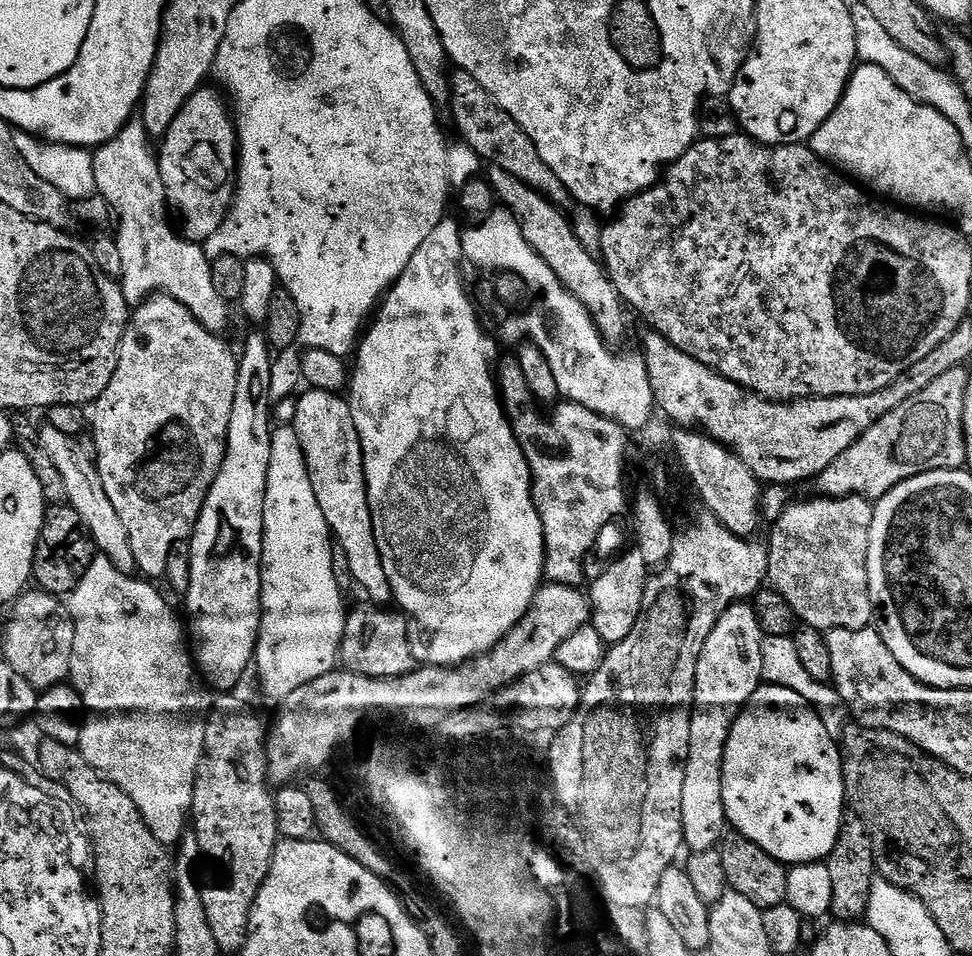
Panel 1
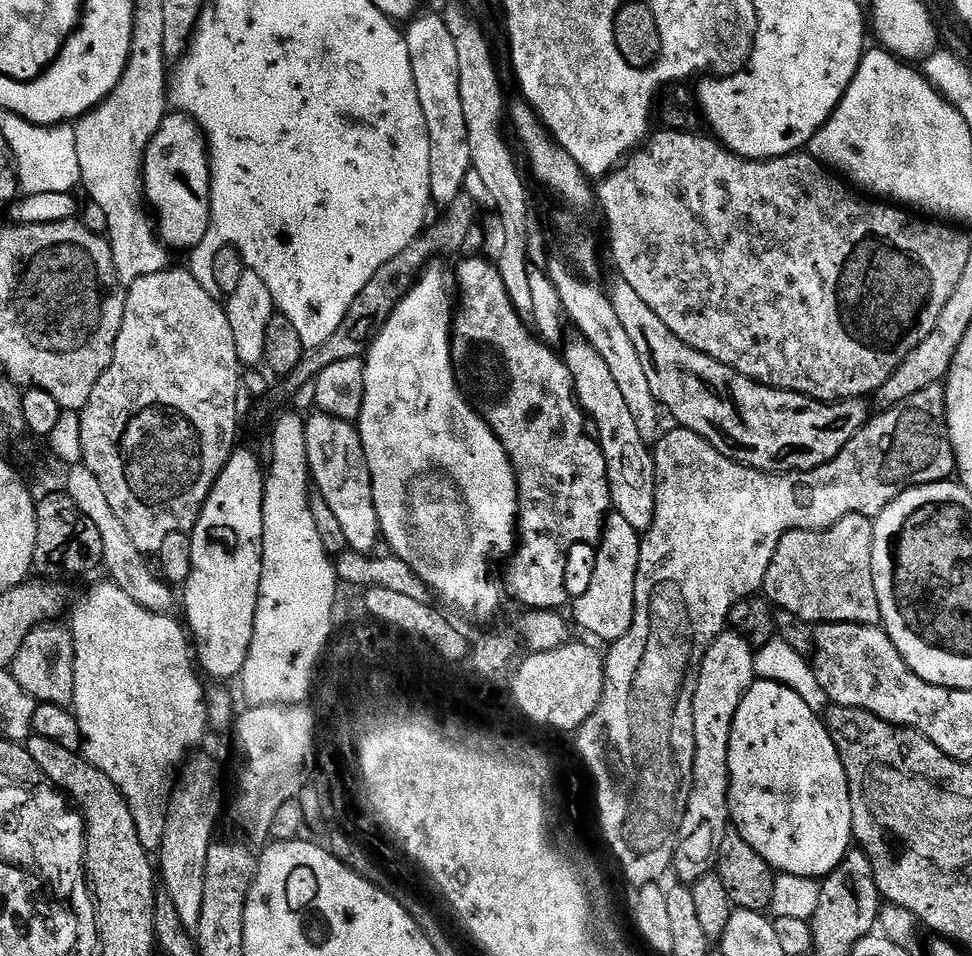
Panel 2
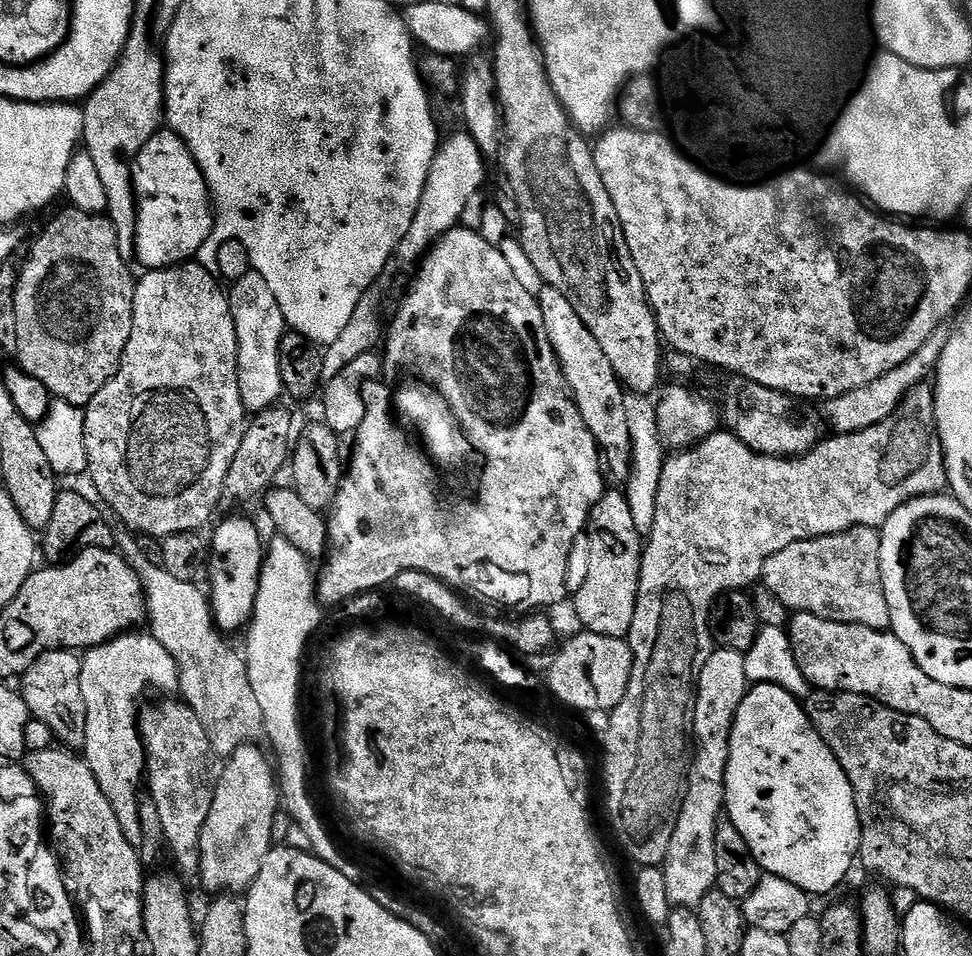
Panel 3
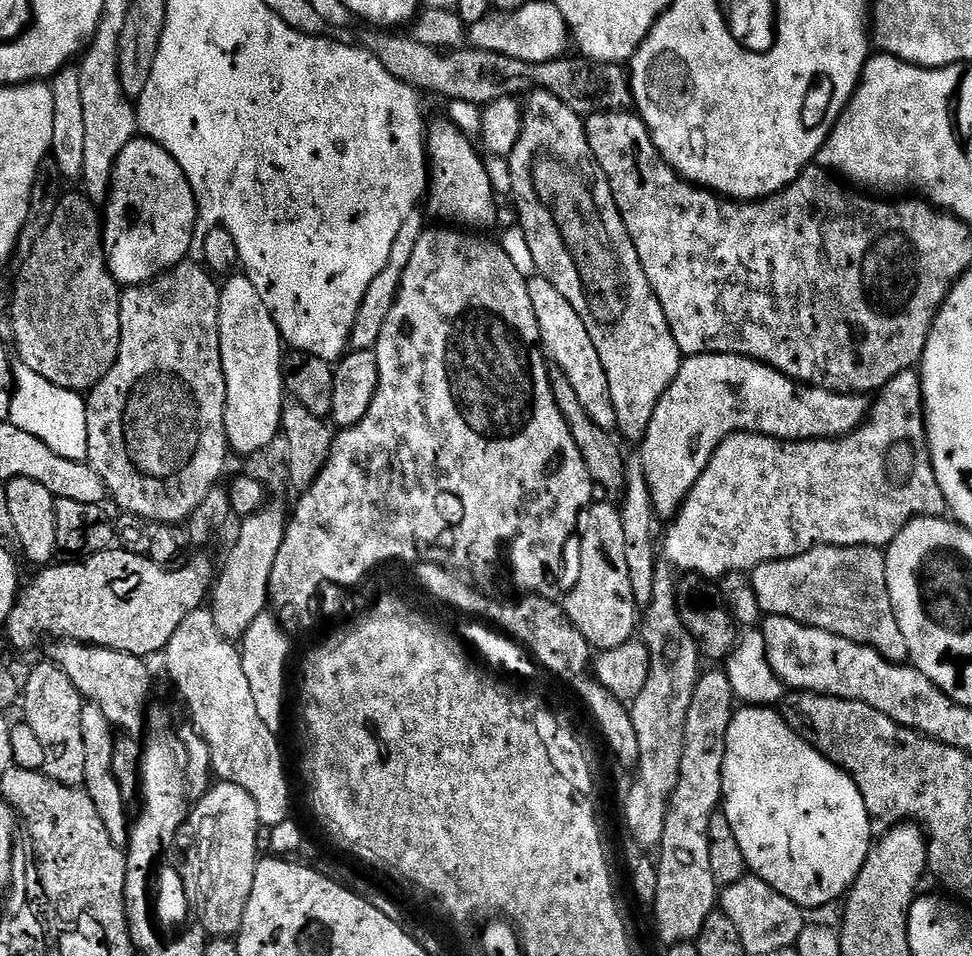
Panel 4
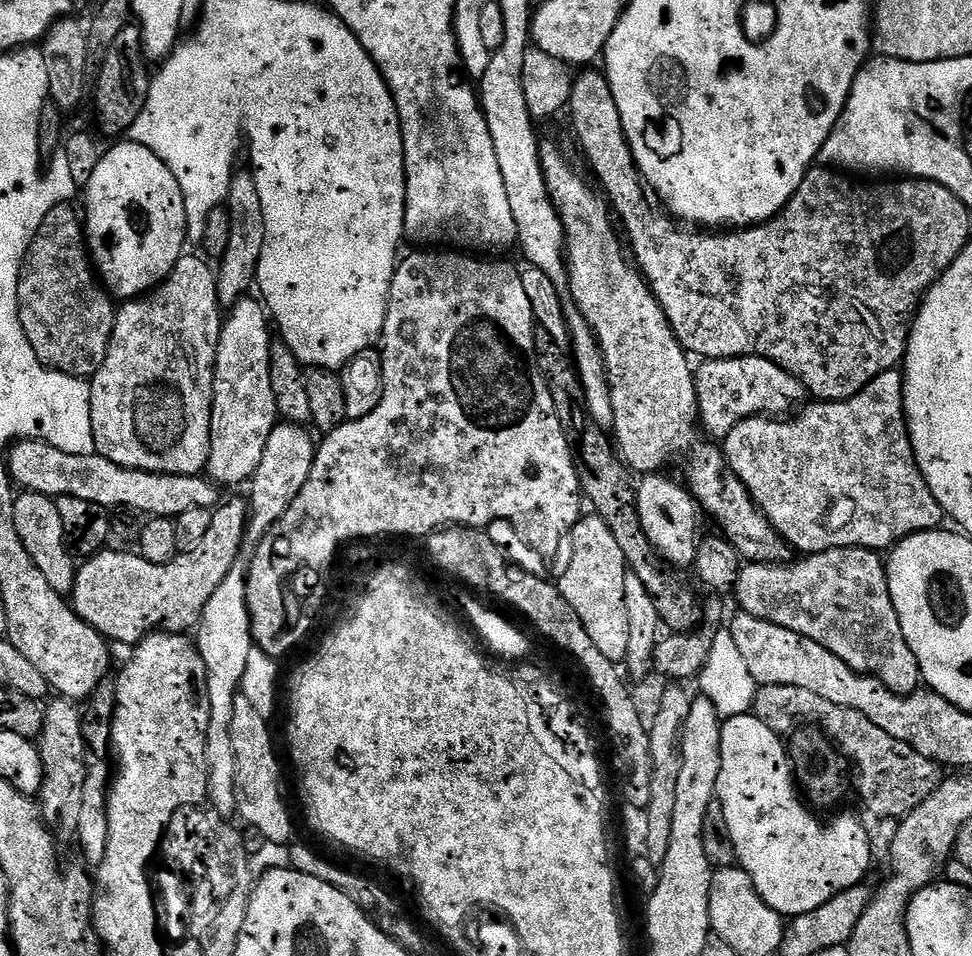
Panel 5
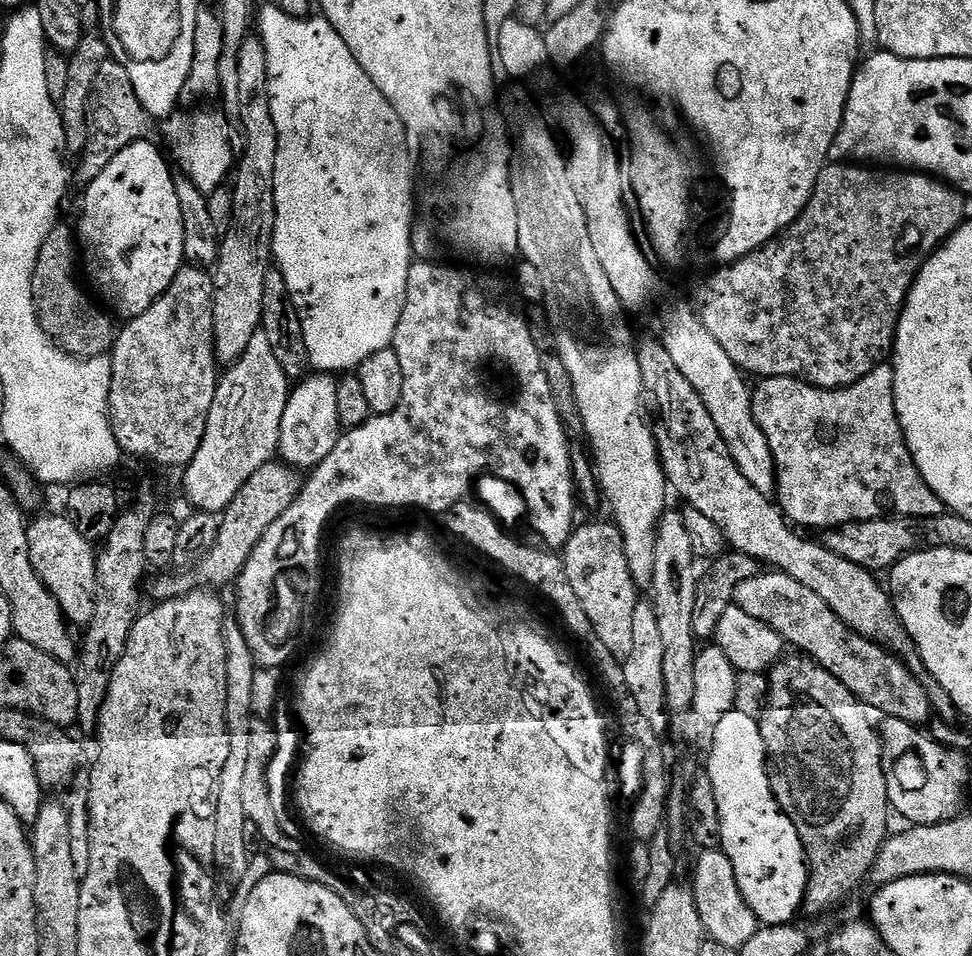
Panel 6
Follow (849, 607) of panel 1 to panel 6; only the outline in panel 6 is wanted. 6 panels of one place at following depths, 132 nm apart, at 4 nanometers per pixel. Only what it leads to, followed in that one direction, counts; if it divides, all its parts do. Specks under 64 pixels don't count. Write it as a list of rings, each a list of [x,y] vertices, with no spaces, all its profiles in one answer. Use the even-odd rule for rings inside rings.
[[[768,570],[742,582],[736,588],[734,604],[735,607],[746,610],[750,618],[758,618],[758,622],[766,622],[766,626],[774,629],[791,647],[792,644],[796,647],[793,649],[799,650],[805,657],[815,660],[830,674],[834,674],[834,678],[838,678],[838,682],[842,682],[842,686],[846,686],[846,690],[850,690],[861,705],[869,709],[877,708],[884,716],[893,716],[902,722],[917,726],[924,726],[928,716],[933,715],[932,703],[928,701],[922,682],[916,679],[916,676],[904,665],[903,660],[893,656],[885,648],[878,647],[873,640],[862,638],[854,630],[850,630],[834,614],[834,610],[830,610],[830,606],[826,606],[826,602],[822,602],[822,598],[814,594],[814,590],[802,586],[802,582],[794,582],[794,578],[790,578],[785,572]]]

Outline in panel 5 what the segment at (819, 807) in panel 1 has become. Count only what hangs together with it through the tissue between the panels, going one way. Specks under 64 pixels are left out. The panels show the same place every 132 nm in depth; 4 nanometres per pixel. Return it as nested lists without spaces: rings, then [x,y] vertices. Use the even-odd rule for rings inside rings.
[[[754,714],[746,716],[727,717],[720,725],[720,753],[722,754],[722,766],[718,774],[718,786],[716,787],[716,799],[722,802],[722,810],[726,810],[726,826],[730,826],[730,838],[736,847],[736,858],[739,867],[744,869],[754,882],[762,902],[770,906],[779,916],[793,918],[804,915],[808,911],[816,910],[826,902],[830,902],[838,893],[846,891],[850,887],[859,885],[864,880],[864,871],[872,864],[872,844],[868,841],[868,832],[864,829],[864,824],[856,816],[836,816],[829,824],[820,825],[820,820],[815,811],[802,799],[798,791],[796,777],[792,766],[792,757],[789,749],[782,741],[781,733],[770,730],[766,722],[762,722]]]

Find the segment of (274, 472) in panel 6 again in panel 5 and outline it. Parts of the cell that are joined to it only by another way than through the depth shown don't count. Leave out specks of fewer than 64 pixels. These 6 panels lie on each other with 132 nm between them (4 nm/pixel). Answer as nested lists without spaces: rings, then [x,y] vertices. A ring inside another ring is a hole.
[[[225,499],[213,511],[210,530],[206,530],[200,545],[195,550],[179,553],[168,564],[146,562],[146,558],[135,551],[132,553],[101,550],[96,555],[87,557],[77,567],[76,581],[70,593],[70,603],[78,618],[94,626],[94,630],[98,630],[105,640],[109,642],[117,640],[120,644],[128,644],[127,646],[139,644],[151,632],[191,633],[199,625],[202,614],[206,610],[206,602],[210,602],[214,590],[218,590],[218,586],[226,582],[226,576],[241,559],[240,547],[245,547],[246,544],[250,517],[249,501],[227,500]]]

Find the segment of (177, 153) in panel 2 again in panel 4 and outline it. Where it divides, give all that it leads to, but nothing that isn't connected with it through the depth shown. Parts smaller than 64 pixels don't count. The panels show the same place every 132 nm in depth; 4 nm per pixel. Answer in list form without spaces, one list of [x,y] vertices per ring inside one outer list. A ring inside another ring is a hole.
[[[147,138],[129,142],[112,168],[110,191],[102,212],[104,253],[116,283],[146,284],[185,263],[196,232],[196,213],[194,190],[173,156]]]

